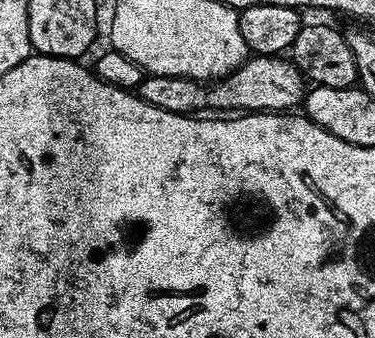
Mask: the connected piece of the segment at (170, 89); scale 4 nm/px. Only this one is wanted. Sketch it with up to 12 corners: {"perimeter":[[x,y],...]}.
{"perimeter":[[288,56],[246,59],[206,83],[150,73],[151,107],[289,111],[307,81]]}

